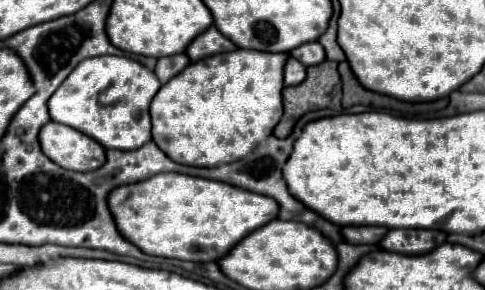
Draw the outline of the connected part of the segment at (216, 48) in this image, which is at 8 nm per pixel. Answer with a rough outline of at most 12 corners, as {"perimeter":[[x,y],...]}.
{"perimeter":[[213,26],[205,30],[187,56],[197,62],[205,56],[233,52],[237,46]]}

